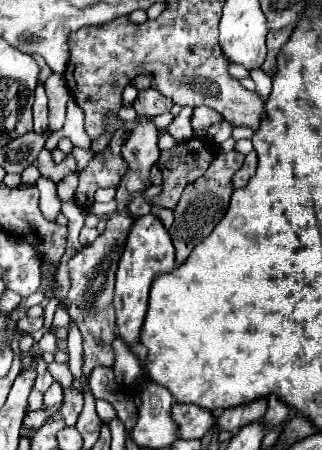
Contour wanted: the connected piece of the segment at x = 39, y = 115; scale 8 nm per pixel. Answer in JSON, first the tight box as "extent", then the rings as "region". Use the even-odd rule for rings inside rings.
{"extent":[34,83,48,133],"region":[[[44,83],[36,87],[36,101],[34,101],[34,129],[38,133],[48,133],[48,97],[44,93]]]}

